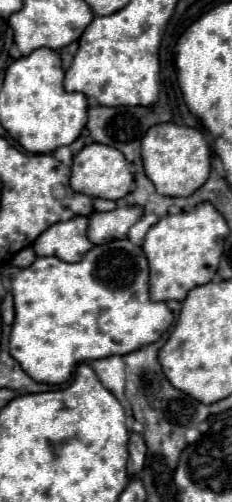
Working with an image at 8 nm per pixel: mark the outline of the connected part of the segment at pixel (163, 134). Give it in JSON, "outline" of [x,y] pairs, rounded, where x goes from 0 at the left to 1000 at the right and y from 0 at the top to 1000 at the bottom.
{"outline":[[[754,245],[659,249],[608,289],[608,313],[634,353],[659,361],[677,384],[720,392],[815,392],[832,388],[901,353],[901,289],[884,273],[823,253],[780,253]]]}

